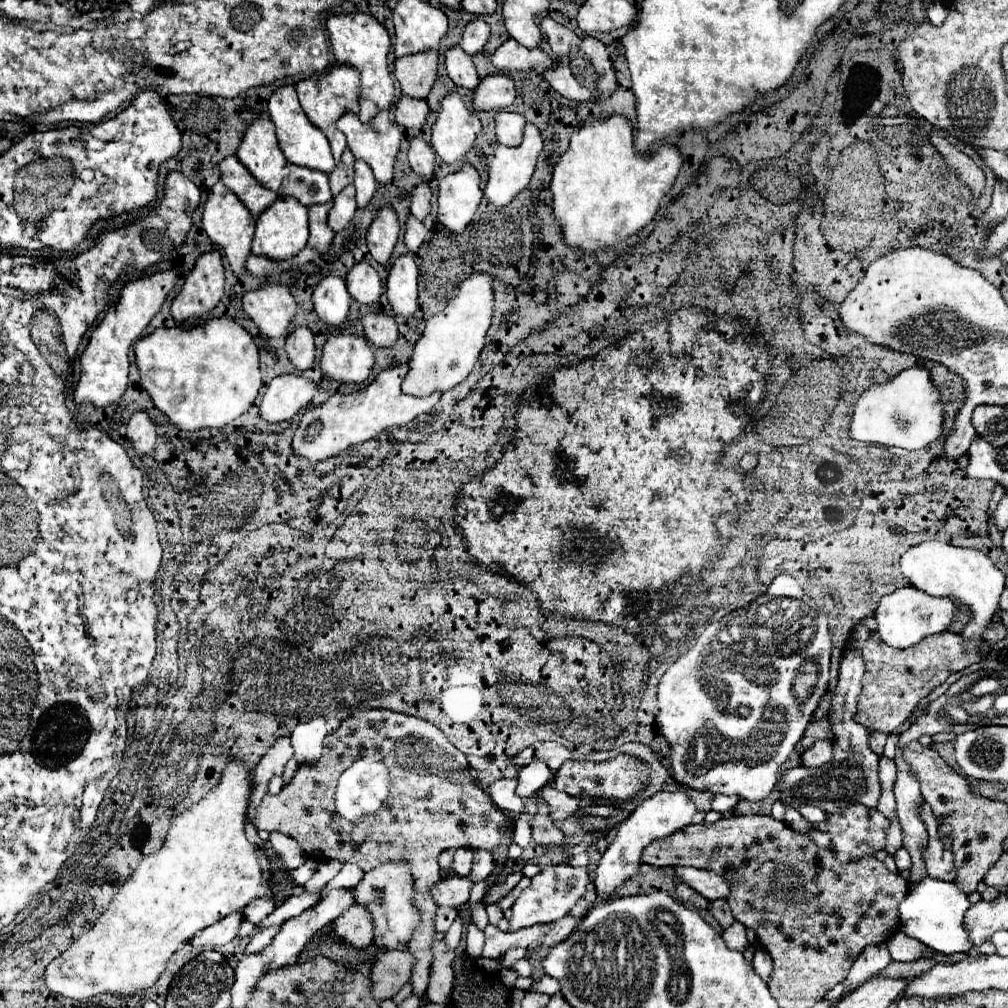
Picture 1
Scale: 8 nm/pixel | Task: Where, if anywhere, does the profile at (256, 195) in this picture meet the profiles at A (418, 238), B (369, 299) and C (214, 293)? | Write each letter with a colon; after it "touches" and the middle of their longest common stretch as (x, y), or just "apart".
A: apart
B: apart
C: apart

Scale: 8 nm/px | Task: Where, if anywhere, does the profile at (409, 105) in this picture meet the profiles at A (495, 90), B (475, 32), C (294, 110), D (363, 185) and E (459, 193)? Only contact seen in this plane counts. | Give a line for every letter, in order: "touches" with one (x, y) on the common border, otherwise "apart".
A: apart
B: apart
C: apart
D: apart
E: apart

